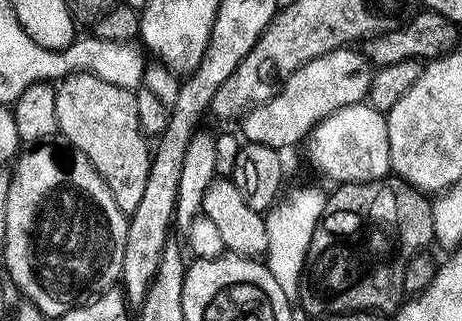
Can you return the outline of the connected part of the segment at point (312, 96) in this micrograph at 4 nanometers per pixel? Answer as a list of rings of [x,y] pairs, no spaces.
[[[348,46],[331,52],[320,60],[305,65],[288,79],[282,85],[281,91],[254,113],[255,121],[251,124],[252,130],[255,131],[254,139],[260,144],[286,145],[291,137],[315,116],[321,116],[335,108],[366,105],[385,68],[384,65],[379,65],[371,53],[361,48],[363,47]]]

